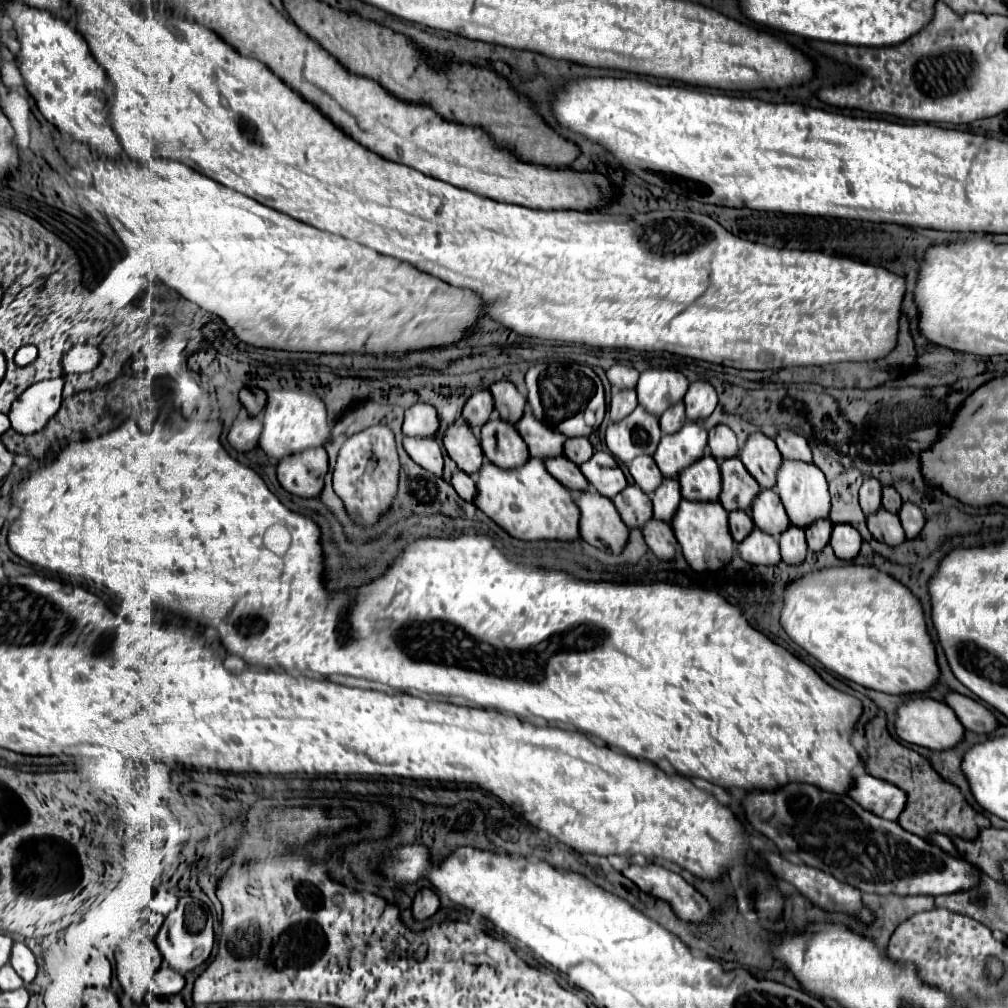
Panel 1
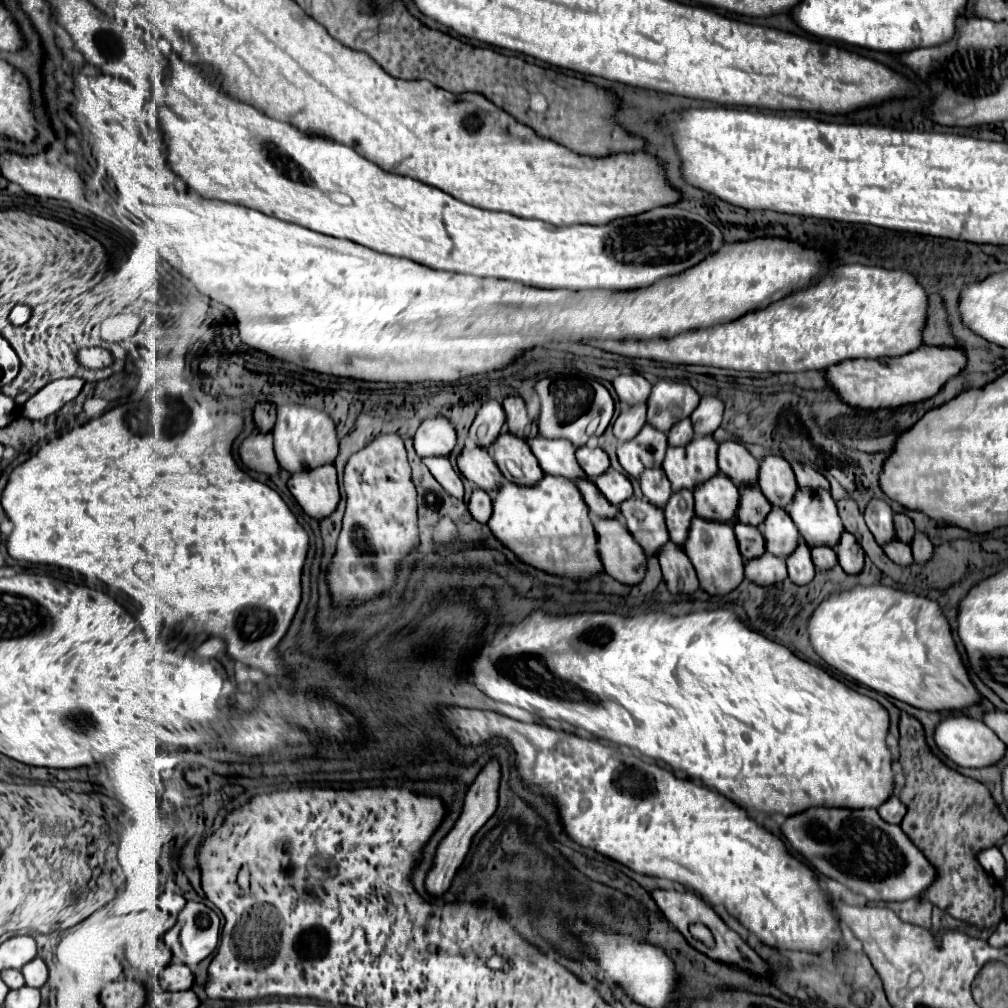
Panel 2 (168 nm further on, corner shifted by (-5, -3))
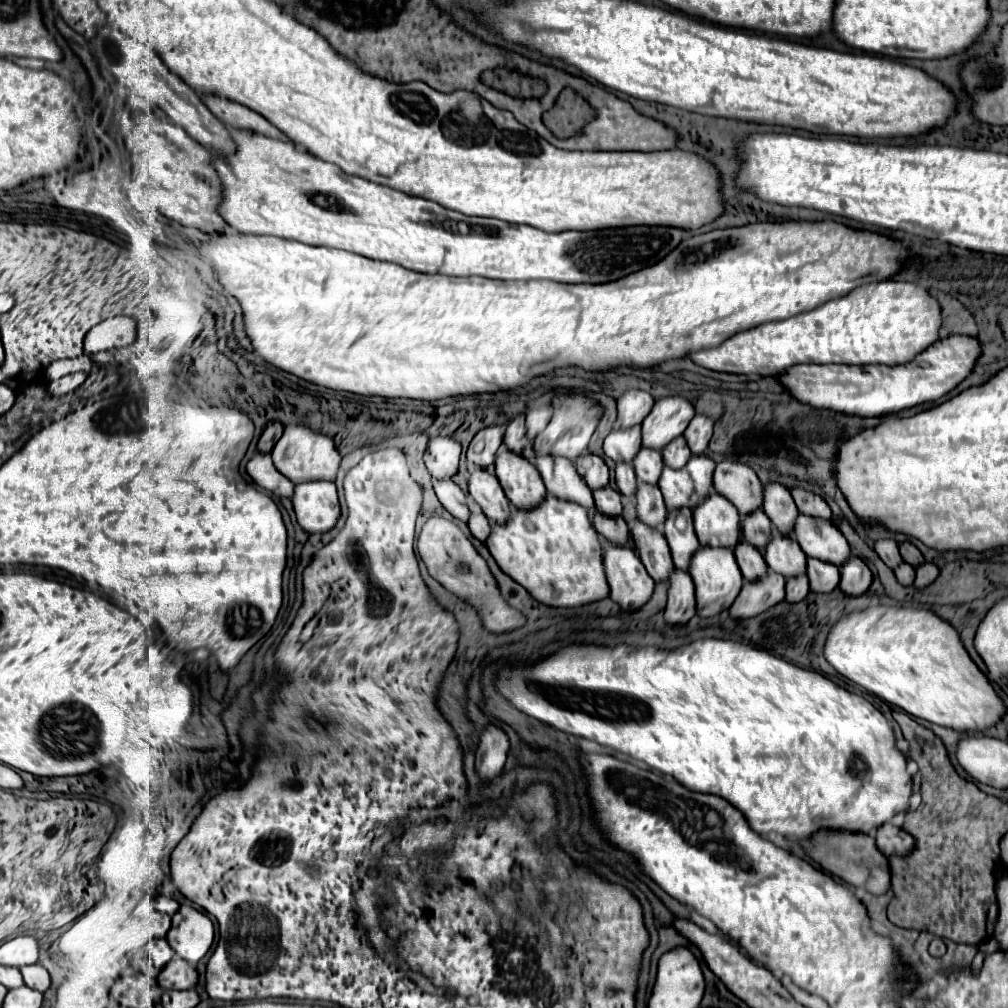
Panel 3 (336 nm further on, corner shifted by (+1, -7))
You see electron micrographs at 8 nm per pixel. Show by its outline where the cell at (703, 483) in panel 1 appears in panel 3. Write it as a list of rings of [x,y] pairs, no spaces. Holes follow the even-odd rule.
[[[710,494],[694,510],[694,528],[702,546],[734,548],[740,542],[738,510],[722,496]]]

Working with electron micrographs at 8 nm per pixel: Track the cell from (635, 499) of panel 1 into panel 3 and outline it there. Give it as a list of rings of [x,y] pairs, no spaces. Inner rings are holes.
[[[638,520],[632,526],[632,538],[634,538],[640,560],[644,560],[648,574],[656,582],[668,582],[676,568],[674,568],[670,548],[668,548],[662,532],[658,532]]]

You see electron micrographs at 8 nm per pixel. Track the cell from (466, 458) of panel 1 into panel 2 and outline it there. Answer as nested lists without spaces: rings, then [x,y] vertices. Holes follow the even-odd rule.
[[[464,448],[458,454],[458,468],[462,472],[464,478],[468,478],[470,482],[474,482],[478,488],[492,492],[498,488],[500,480],[502,480],[502,472],[498,470],[496,462],[492,460],[492,456],[488,454],[486,448]]]

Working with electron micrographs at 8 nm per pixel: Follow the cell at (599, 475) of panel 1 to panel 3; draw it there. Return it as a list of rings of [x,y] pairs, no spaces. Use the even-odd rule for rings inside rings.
[[[610,486],[594,490],[594,502],[596,502],[596,510],[604,516],[620,516],[622,514],[622,500],[620,500],[620,492],[612,490]]]

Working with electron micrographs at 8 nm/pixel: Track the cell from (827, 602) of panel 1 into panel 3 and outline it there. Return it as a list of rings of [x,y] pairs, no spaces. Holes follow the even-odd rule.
[[[878,606],[866,608],[866,612],[852,612],[830,630],[824,656],[842,676],[860,684],[878,698],[902,708],[914,718],[952,728],[956,732],[984,732],[1000,722],[1006,714],[1002,698],[996,694],[986,674],[966,652],[960,634],[954,630],[952,624],[930,610]]]

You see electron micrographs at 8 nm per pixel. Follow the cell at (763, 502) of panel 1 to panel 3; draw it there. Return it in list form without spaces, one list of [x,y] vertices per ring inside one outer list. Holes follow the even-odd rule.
[[[776,528],[772,542],[766,546],[764,560],[774,572],[782,574],[784,578],[794,578],[806,572],[806,554],[798,542],[792,536],[782,536]]]

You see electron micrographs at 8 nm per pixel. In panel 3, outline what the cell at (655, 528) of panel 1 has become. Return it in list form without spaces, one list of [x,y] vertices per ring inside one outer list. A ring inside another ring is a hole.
[[[676,570],[670,578],[664,618],[672,626],[684,626],[690,622],[694,614],[696,614],[696,600],[694,600],[694,584],[690,580],[690,574]]]

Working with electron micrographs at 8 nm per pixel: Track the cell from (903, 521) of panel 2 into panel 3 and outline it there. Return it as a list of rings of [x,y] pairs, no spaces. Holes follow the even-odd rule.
[[[904,542],[904,544],[900,544],[900,552],[902,552],[902,558],[904,558],[904,562],[908,562],[910,566],[920,566],[922,562],[924,562],[924,556],[922,556],[922,552],[914,546],[914,544],[910,544],[910,542]]]

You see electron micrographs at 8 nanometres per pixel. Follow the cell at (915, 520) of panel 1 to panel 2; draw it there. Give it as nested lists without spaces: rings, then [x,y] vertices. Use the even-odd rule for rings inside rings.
[[[916,530],[914,538],[912,538],[912,542],[910,542],[910,548],[912,548],[912,554],[914,554],[914,560],[916,560],[916,562],[926,562],[926,560],[930,560],[932,550],[934,550],[932,542],[928,540],[928,536],[926,536],[924,532],[920,532],[920,530]]]

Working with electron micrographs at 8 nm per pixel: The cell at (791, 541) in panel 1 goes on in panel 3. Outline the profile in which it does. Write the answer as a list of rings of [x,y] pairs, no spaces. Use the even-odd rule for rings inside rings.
[[[804,574],[804,576],[796,576],[796,578],[788,578],[788,580],[786,580],[786,602],[790,602],[790,604],[802,602],[802,600],[806,598],[808,592],[810,592],[810,588],[808,588],[806,574]]]

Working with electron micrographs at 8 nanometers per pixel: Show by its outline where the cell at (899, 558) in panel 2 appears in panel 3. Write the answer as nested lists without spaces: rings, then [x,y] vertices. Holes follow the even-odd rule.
[[[900,564],[896,570],[894,570],[898,582],[902,586],[912,586],[914,584],[914,568],[910,564]]]

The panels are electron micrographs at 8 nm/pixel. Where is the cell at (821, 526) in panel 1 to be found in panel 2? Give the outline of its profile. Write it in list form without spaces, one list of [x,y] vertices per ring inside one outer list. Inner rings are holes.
[[[830,546],[812,548],[812,560],[814,560],[814,566],[816,566],[816,568],[832,568],[832,566],[838,562],[836,552],[834,552],[834,548],[830,548]]]

